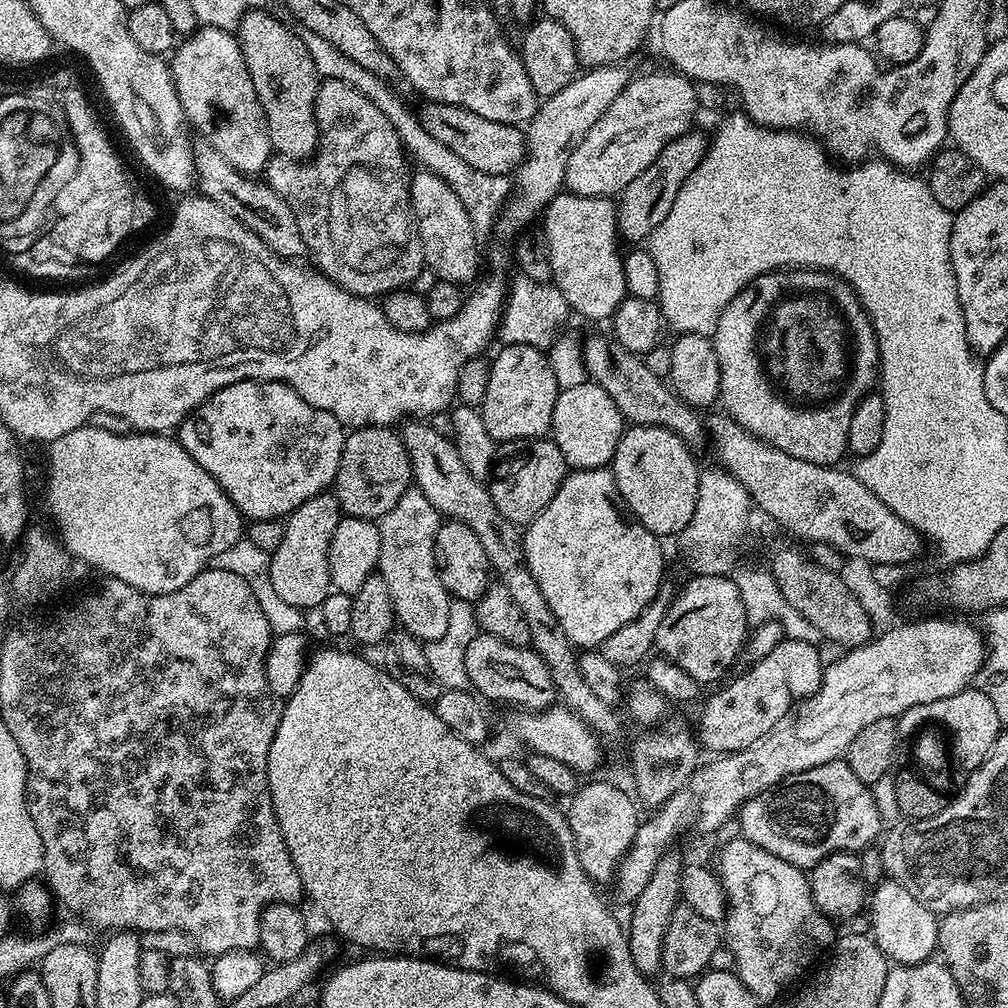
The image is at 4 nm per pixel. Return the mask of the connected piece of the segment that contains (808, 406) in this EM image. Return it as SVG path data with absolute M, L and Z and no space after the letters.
M790 268L767 272L758 278L754 278L744 287L737 296L726 306L722 318L718 322L714 333L714 343L718 354L718 366L720 367L720 400L722 408L727 415L734 417L748 432L772 444L778 450L790 454L794 458L802 458L806 462L836 466L840 459L848 452L848 431L850 430L850 418L863 396L873 391L878 380L880 366L880 351L876 341L876 331L872 329L872 323L868 321L868 313L865 312L856 297L852 287L845 280L828 270L819 268Z

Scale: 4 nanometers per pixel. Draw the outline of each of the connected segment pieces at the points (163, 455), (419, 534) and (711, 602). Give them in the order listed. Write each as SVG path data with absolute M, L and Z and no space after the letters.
M85 426L78 430L70 430L70 434L62 434L62 438L51 441L48 448L48 485L44 488L44 504L48 507L48 512L52 515L52 520L56 523L54 527L55 535L58 537L64 549L71 554L73 561L89 564L92 568L104 572L105 577L113 580L121 580L130 586L134 586L140 592L149 592L150 594L166 594L186 586L190 578L194 578L199 572L209 567L211 559L216 554L230 549L242 539L242 533L246 528L245 517L241 516L240 511L230 502L230 498L218 486L218 482L180 444L179 439L173 438L168 434L158 432L137 432L127 430L128 432L111 432L108 428L92 428Z
M409 487L395 506L380 517L380 563L378 574L390 586L390 598L399 627L409 632L415 640L427 642L446 634L452 600L442 586L436 568L434 542L442 523L439 512L426 502L426 494Z
M693 575L690 580L680 593L677 591L672 597L668 613L658 626L655 651L682 666L682 670L686 670L686 674L700 685L715 685L729 675L728 667L735 662L739 652L741 655L750 635L746 606L742 606L738 586L724 576Z

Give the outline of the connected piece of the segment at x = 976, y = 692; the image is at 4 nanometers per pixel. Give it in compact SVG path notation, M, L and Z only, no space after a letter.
M976 686L963 688L958 694L950 694L950 698L938 698L938 702L914 706L895 717L895 722L901 738L915 737L924 728L923 724L941 724L952 735L951 755L955 763L960 763L964 770L976 768L992 753L994 742L1002 731L998 710L994 710L994 702L990 702L987 694Z

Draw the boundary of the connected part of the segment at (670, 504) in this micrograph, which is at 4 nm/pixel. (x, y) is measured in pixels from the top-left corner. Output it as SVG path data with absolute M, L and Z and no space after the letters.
M634 424L625 427L618 446L614 450L610 471L618 486L618 494L624 499L624 504L629 513L635 516L636 521L646 530L654 533L657 538L675 537L687 526L694 515L702 468L701 465L696 465L692 452L693 449L685 444L682 438L678 438L678 434L662 426L650 426L649 424Z

